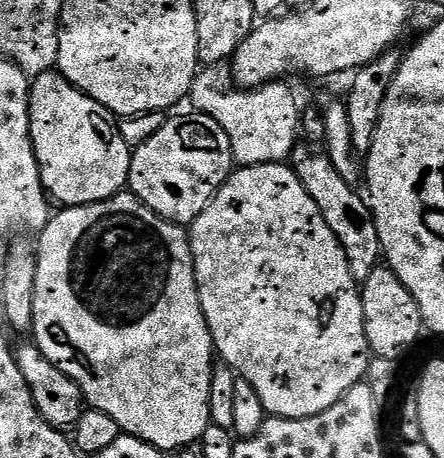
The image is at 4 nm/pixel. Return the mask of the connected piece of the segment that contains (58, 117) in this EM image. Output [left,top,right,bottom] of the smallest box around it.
[29,71,133,207]

